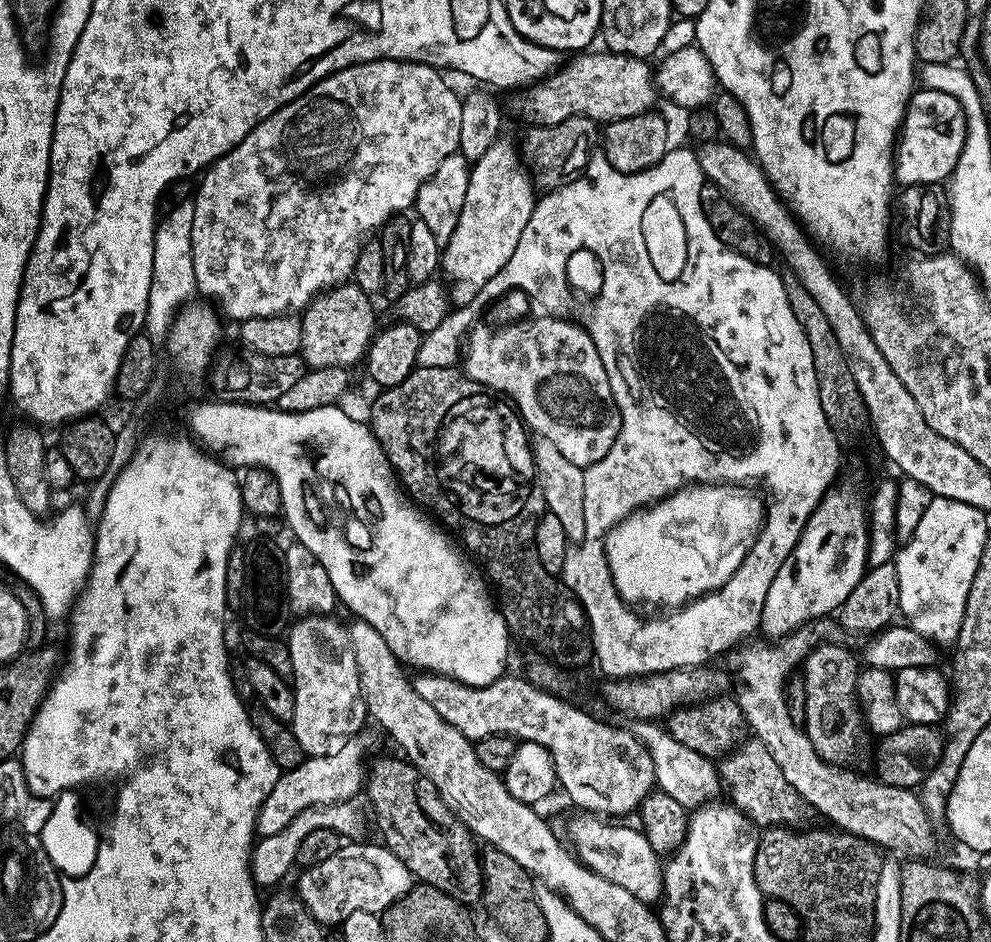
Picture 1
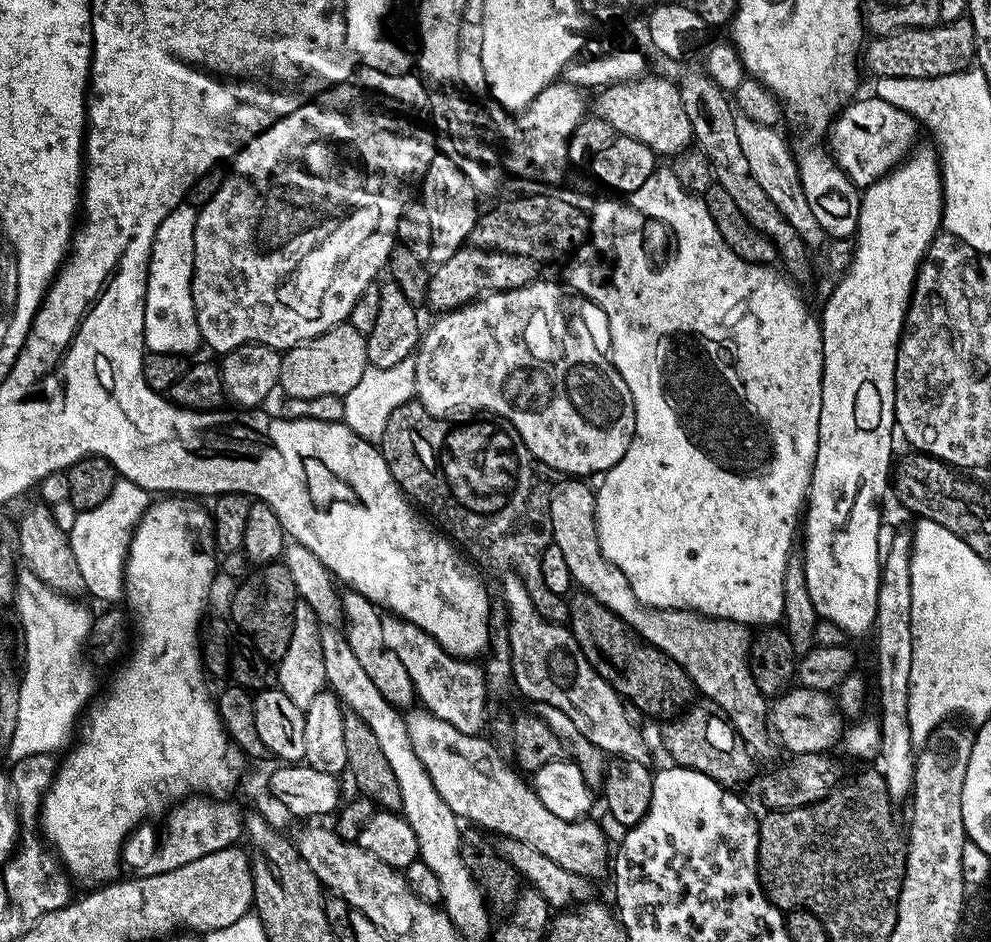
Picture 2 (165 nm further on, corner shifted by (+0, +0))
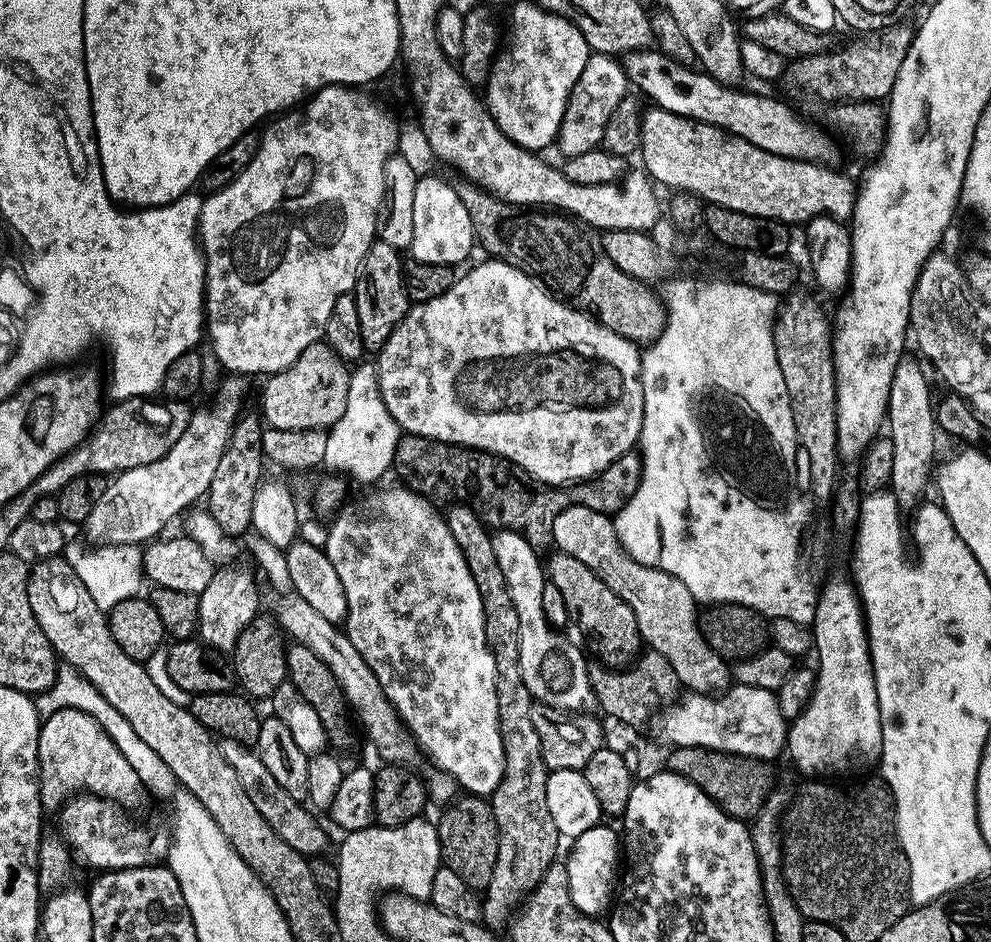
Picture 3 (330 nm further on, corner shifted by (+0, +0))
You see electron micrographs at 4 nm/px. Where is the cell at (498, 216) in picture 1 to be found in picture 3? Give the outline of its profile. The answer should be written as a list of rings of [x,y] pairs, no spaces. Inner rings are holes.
[[[603,54],[589,55],[586,70],[578,78],[574,90],[568,99],[566,114],[562,114],[560,133],[556,135],[556,144],[560,148],[561,157],[567,158],[574,154],[586,154],[586,150],[601,147],[606,122],[610,122],[610,114],[614,114],[614,106],[629,95],[630,83],[624,72],[624,65],[616,56]]]

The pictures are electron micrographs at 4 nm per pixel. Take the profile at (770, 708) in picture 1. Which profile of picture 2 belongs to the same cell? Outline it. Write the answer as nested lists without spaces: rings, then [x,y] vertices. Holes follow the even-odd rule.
[[[580,478],[565,479],[565,484],[560,484],[552,492],[550,502],[550,522],[552,523],[552,543],[562,550],[566,558],[566,566],[570,566],[573,585],[584,587],[583,591],[593,596],[602,606],[606,606],[618,618],[628,623],[628,627],[640,637],[646,644],[651,644],[659,652],[664,652],[692,680],[693,689],[700,692],[708,700],[717,704],[719,711],[723,713],[729,724],[740,733],[740,737],[746,742],[760,740],[766,732],[766,698],[758,690],[758,686],[752,677],[752,662],[750,649],[754,639],[749,625],[739,624],[733,620],[718,620],[715,616],[701,616],[700,613],[686,608],[649,608],[643,604],[634,594],[632,583],[618,570],[618,566],[610,563],[600,552],[600,543],[596,537],[596,494],[593,485]]]

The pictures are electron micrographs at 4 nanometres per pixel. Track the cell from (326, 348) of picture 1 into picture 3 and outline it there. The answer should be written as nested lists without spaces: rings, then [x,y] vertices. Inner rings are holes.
[[[326,342],[306,346],[289,368],[271,373],[264,384],[263,423],[278,430],[314,430],[331,428],[342,410],[350,386],[349,365]]]

